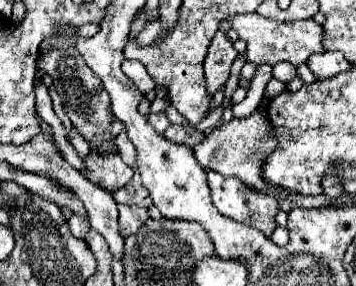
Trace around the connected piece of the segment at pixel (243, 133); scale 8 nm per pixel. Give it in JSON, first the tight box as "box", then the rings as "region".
{"box":[193,111,293,199],"region":[[[255,111],[251,117],[247,119],[233,119],[229,123],[225,123],[223,127],[211,131],[209,135],[205,135],[205,139],[201,143],[197,143],[197,147],[193,147],[197,161],[201,163],[203,169],[213,169],[221,175],[233,175],[237,179],[241,179],[245,185],[251,185],[257,191],[267,191],[267,193],[281,193],[284,199],[287,199],[293,192],[289,192],[281,187],[269,185],[261,171],[263,171],[263,161],[267,161],[267,157],[277,149],[277,139],[273,135],[273,129],[267,121],[267,115]]]}

